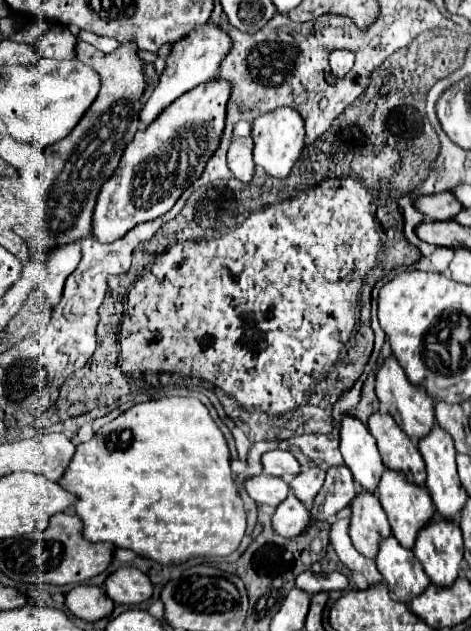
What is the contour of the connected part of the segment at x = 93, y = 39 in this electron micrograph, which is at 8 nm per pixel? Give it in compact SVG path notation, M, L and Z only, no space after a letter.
M80 31L78 39L84 39L86 43L94 45L94 47L100 49L102 53L112 53L112 51L116 49L116 45L118 45L114 39L110 39L110 37L98 37L98 35L90 33L90 31Z

